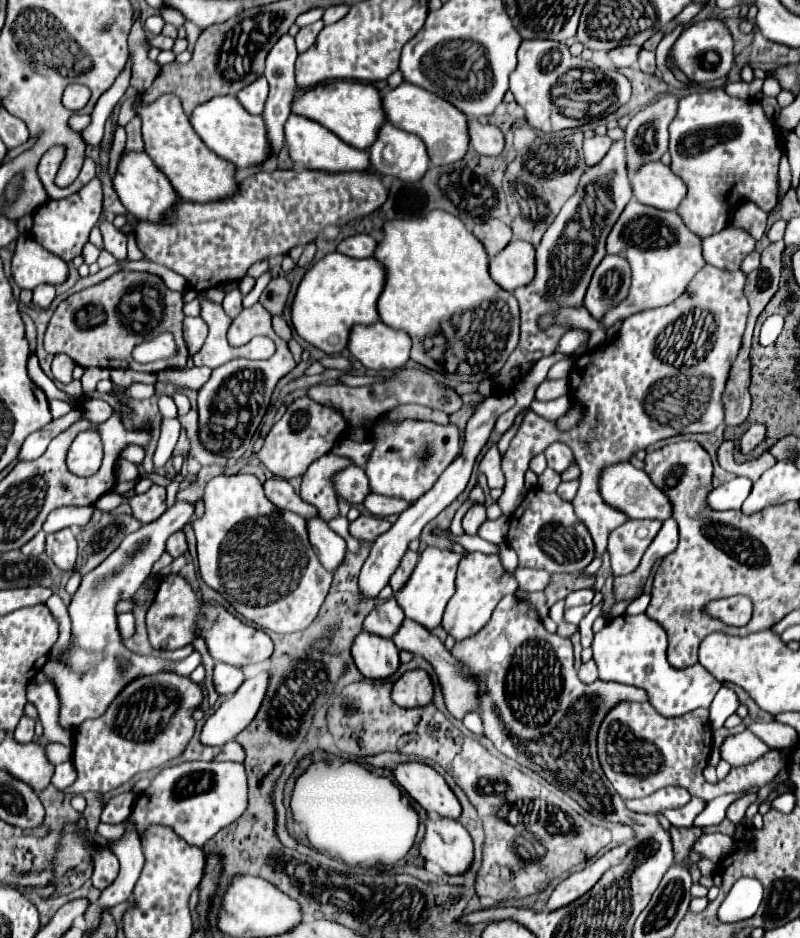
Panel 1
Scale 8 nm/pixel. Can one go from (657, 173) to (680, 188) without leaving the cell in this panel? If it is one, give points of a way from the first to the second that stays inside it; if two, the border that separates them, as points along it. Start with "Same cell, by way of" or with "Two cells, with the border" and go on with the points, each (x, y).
Same cell, by way of (669, 179)

